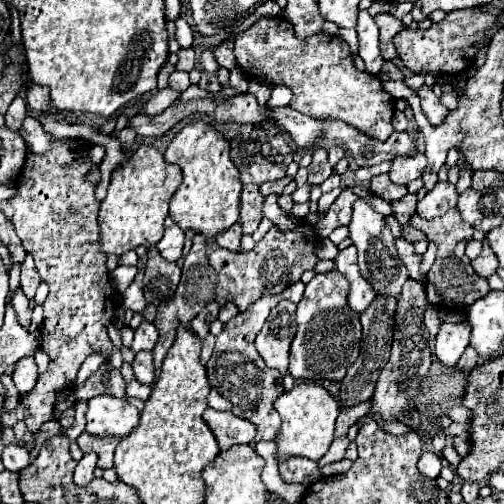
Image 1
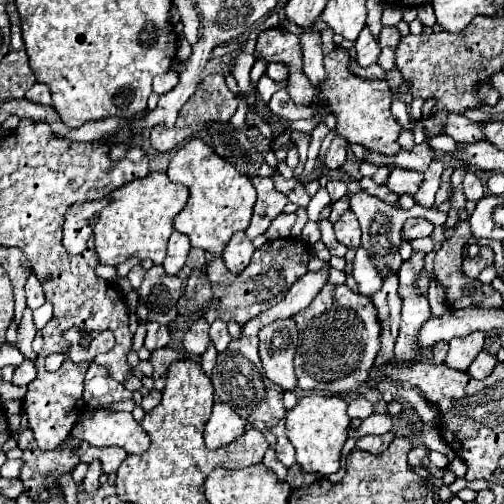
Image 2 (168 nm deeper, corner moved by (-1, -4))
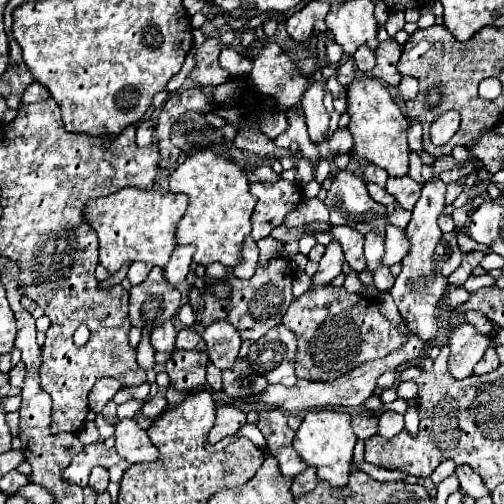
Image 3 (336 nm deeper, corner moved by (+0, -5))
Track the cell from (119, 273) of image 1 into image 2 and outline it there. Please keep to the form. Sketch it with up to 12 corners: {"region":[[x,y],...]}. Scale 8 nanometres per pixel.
{"region":[[133,266],[127,274],[133,290],[139,290],[145,278],[145,270]]}

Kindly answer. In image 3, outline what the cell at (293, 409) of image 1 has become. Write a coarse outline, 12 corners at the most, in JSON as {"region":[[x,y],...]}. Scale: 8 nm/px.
{"region":[[308,411],[296,453],[332,487],[348,481],[350,415]]}

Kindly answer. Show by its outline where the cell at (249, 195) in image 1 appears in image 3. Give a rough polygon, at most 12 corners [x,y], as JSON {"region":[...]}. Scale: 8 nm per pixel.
{"region":[[252,183],[252,239],[268,237],[302,201],[298,183]]}

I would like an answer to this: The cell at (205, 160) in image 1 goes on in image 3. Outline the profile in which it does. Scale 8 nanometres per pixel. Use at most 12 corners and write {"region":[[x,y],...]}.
{"region":[[212,151],[170,177],[188,195],[178,245],[194,263],[234,267],[256,197],[246,173]]}

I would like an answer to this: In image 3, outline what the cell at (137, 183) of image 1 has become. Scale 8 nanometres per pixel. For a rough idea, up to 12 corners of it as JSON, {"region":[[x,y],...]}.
{"region":[[124,187],[90,201],[100,265],[164,267],[182,193]]}

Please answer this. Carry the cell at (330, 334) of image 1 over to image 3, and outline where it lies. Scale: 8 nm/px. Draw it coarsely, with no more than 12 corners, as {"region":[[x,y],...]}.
{"region":[[334,285],[294,299],[296,375],[334,381],[410,335]]}

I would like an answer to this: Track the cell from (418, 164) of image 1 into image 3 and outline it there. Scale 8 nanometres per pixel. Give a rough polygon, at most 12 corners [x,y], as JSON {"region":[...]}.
{"region":[[390,177],[386,191],[412,211],[420,185],[412,177]]}

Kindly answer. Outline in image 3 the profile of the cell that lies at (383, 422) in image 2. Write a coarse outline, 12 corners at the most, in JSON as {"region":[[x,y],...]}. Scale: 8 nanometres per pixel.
{"region":[[400,413],[378,419],[380,435],[394,437],[404,429]]}

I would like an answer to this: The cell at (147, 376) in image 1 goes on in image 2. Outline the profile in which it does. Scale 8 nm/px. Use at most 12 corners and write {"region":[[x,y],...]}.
{"region":[[173,348],[151,352],[155,390],[165,386],[165,370],[171,362],[181,360]]}

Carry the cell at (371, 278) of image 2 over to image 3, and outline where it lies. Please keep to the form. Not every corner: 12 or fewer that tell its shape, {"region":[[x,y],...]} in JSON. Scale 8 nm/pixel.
{"region":[[366,233],[366,271],[380,267],[384,237]]}

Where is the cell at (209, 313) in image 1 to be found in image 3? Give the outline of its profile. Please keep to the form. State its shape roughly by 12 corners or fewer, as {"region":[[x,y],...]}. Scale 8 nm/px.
{"region":[[194,329],[176,337],[178,351],[206,351],[206,343]]}

